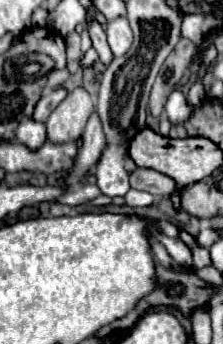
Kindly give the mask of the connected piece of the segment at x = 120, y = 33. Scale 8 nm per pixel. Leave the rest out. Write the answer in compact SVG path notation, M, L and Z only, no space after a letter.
M118 17L118 19L110 21L106 33L108 33L110 49L112 49L112 53L114 53L116 57L118 57L118 55L124 55L124 53L130 49L132 29L130 29L126 17Z

